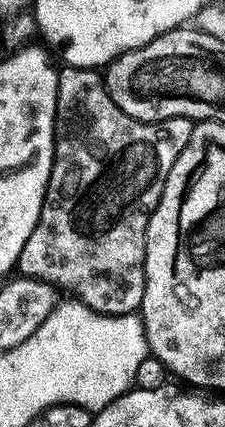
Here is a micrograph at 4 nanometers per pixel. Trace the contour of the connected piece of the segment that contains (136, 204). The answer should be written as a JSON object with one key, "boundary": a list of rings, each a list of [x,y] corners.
{"boundary":[[[62,66],[57,72],[57,112],[53,118],[53,164],[51,177],[45,187],[43,205],[39,213],[39,221],[35,229],[31,229],[31,237],[27,237],[27,245],[23,245],[23,253],[19,253],[16,270],[26,279],[37,279],[40,283],[50,283],[58,292],[68,293],[80,299],[93,311],[101,315],[131,315],[140,308],[145,288],[145,234],[149,214],[159,205],[159,197],[163,193],[163,185],[167,181],[167,173],[171,173],[171,165],[175,165],[175,157],[183,153],[187,141],[193,132],[194,120],[175,117],[164,119],[162,123],[144,123],[119,109],[105,88],[102,72],[88,67]]]}

